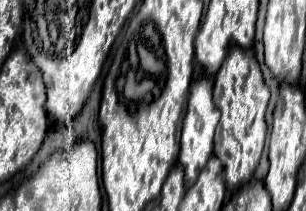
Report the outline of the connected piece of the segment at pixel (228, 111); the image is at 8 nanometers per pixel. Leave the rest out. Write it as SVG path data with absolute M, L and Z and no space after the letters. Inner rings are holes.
M230 50L222 70L214 78L214 104L220 110L220 124L216 128L214 156L222 162L222 180L228 192L236 192L248 184L264 148L266 122L264 112L270 98L270 90L262 80L260 66L252 50Z

